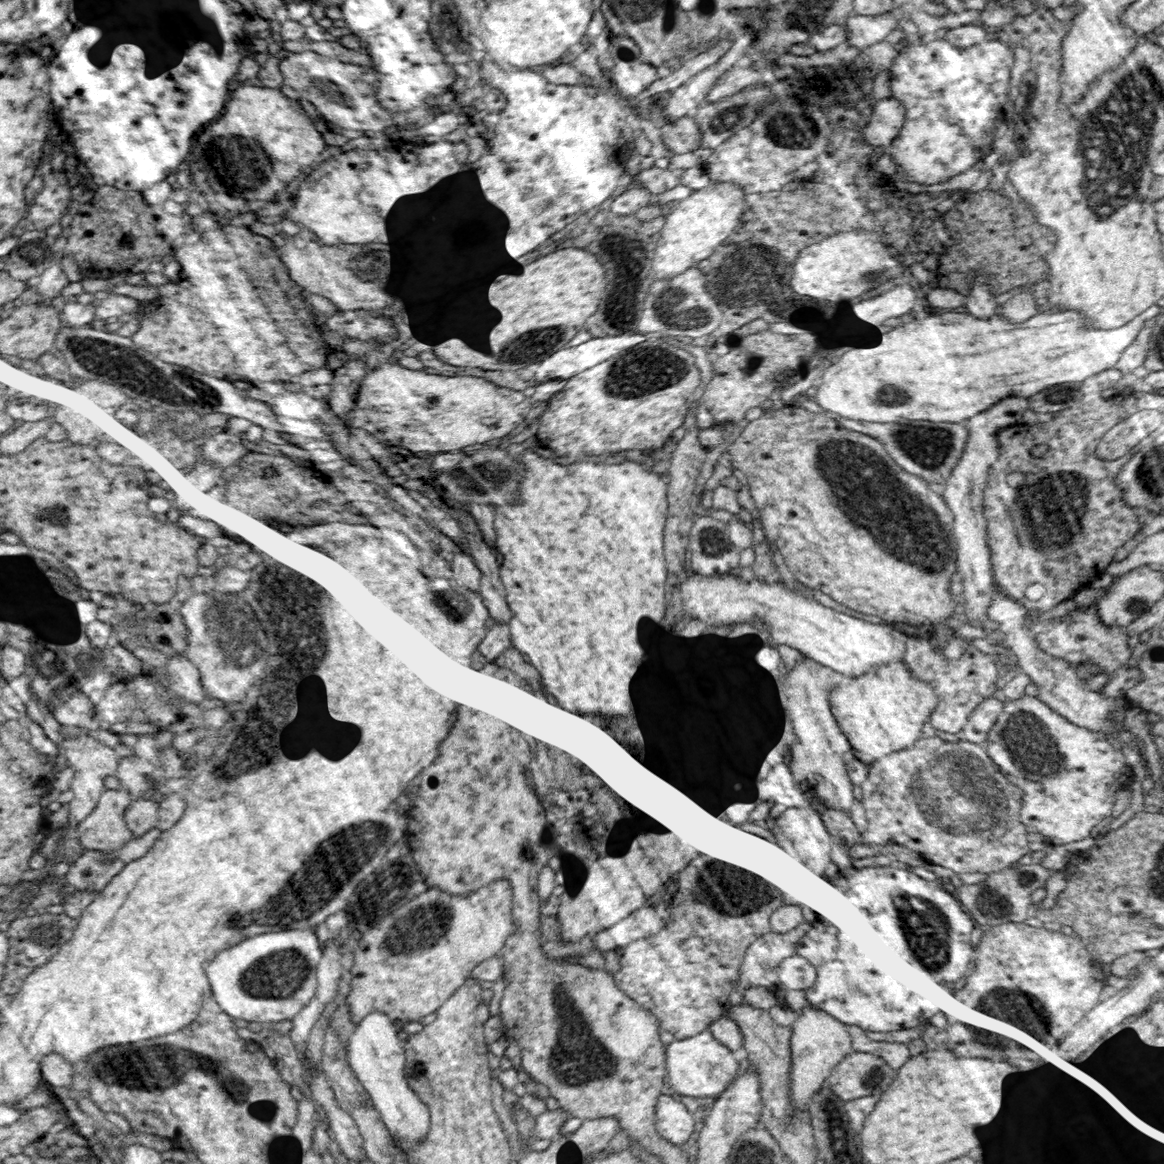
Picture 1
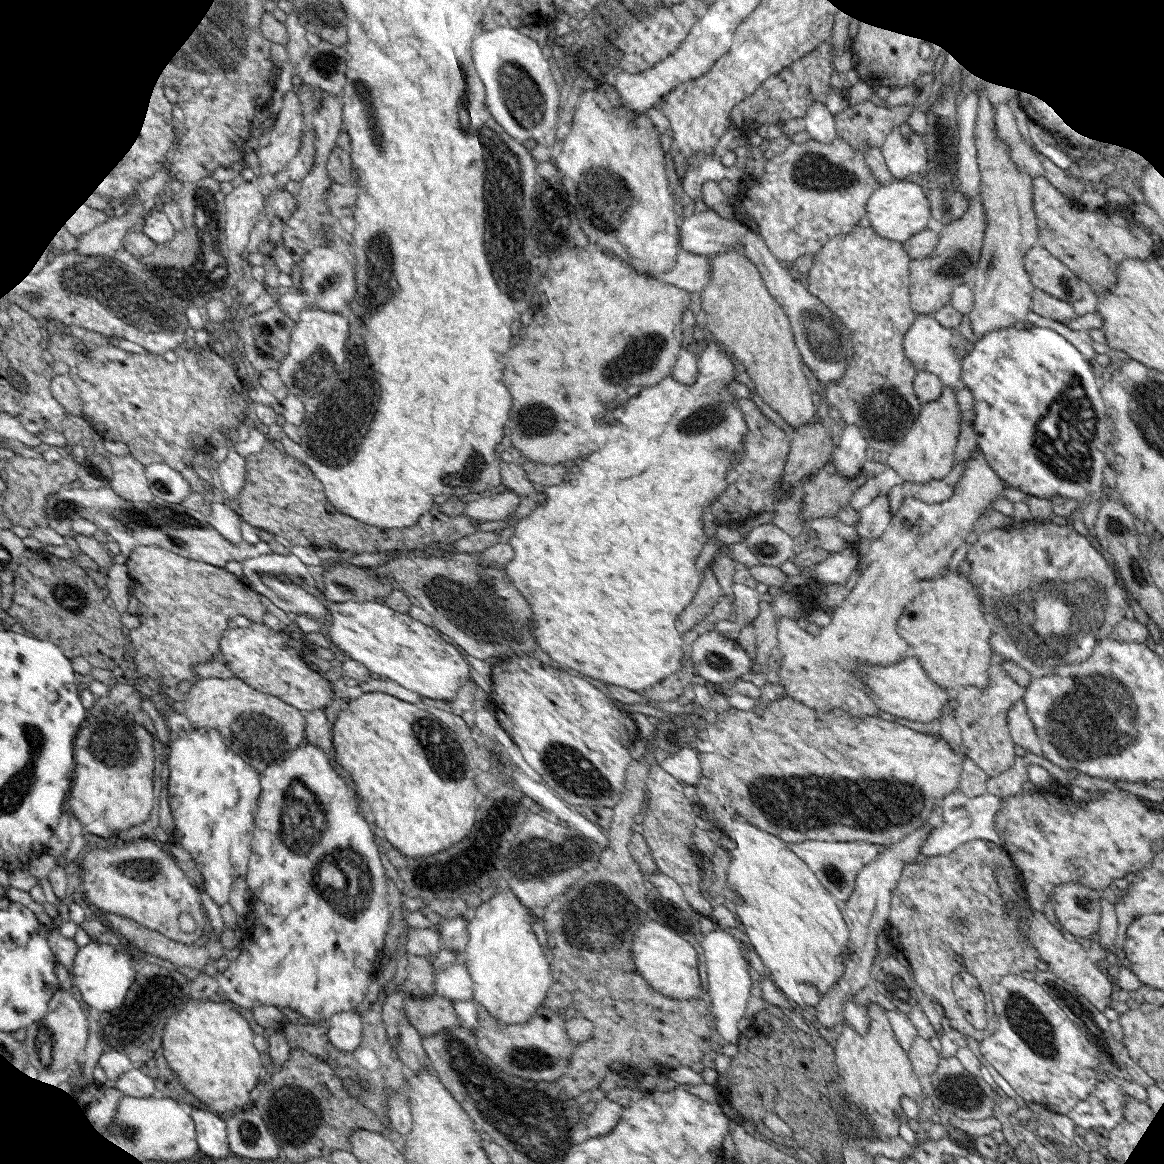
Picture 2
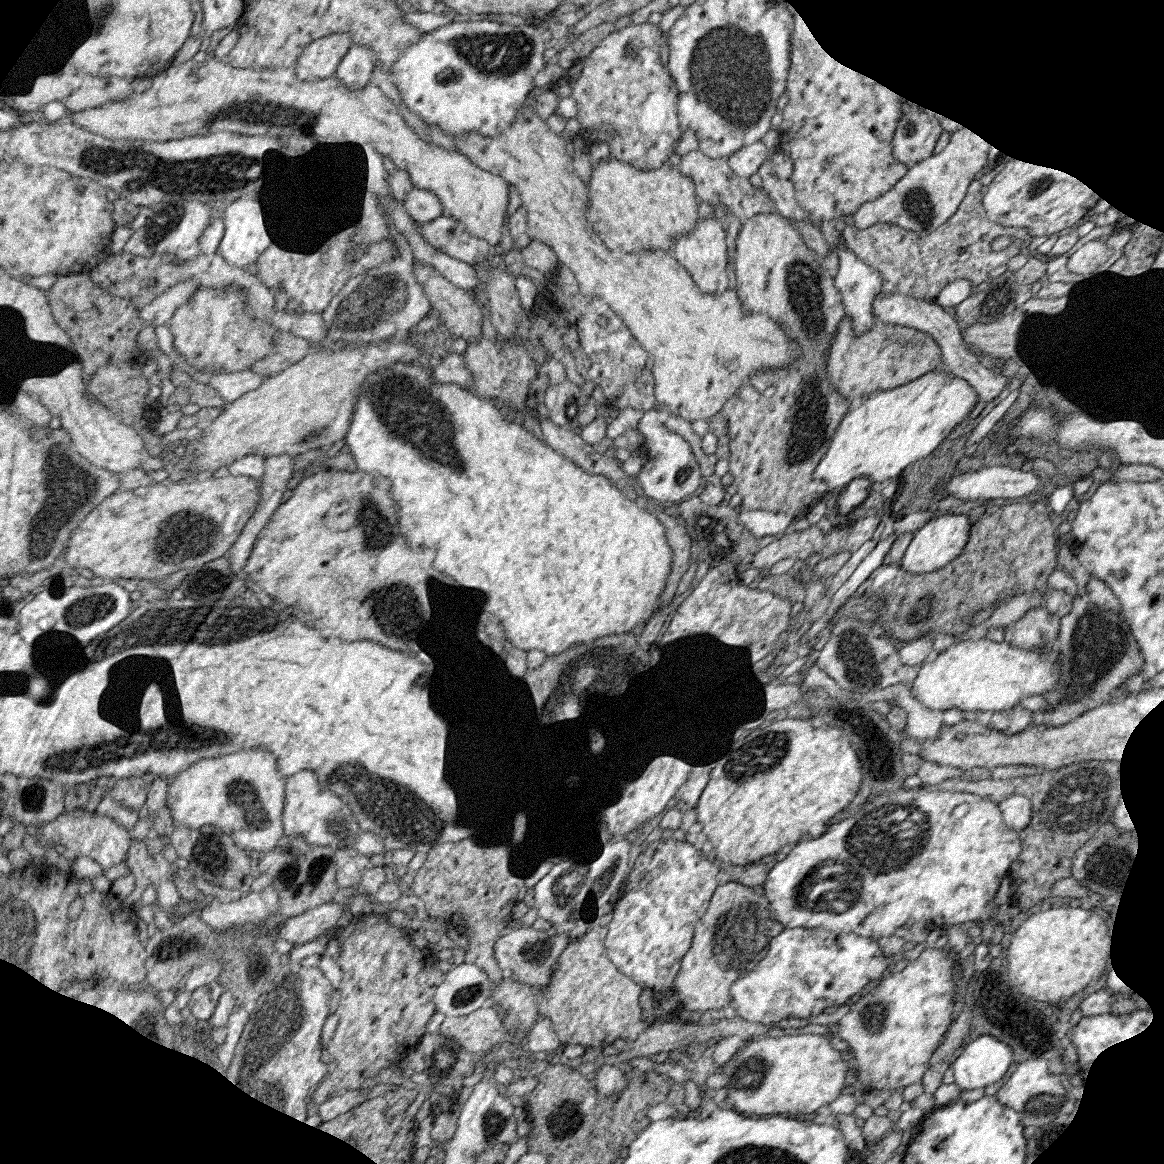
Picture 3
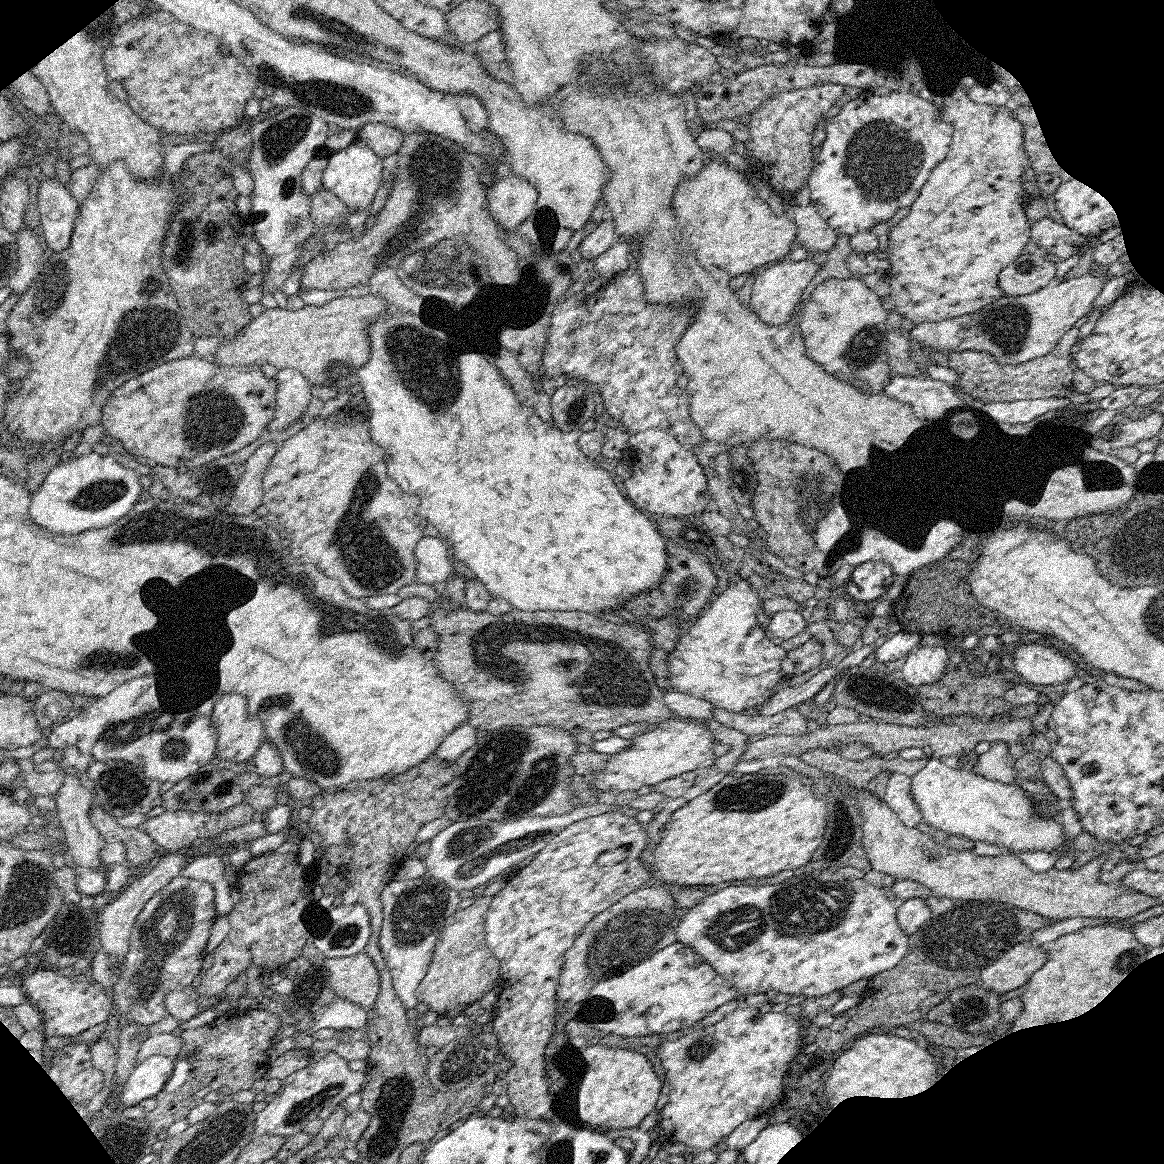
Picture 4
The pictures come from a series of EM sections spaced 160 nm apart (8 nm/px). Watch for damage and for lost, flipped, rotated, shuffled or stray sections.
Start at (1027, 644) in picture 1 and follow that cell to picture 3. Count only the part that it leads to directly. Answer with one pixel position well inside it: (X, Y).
(858, 284)

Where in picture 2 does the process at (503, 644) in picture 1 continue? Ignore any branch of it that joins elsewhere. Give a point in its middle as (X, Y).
(513, 475)

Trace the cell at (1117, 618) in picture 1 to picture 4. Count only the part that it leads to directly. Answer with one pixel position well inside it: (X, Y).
(1030, 272)

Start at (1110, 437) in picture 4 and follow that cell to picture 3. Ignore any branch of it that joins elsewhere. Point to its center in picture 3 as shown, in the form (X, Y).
(1091, 256)

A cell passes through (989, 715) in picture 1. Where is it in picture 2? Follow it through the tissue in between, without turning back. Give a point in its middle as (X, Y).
(1020, 727)

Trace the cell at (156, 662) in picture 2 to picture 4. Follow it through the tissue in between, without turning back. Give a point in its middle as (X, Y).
(460, 970)

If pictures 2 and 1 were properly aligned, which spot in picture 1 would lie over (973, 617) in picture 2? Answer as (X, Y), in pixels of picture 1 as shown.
(896, 756)

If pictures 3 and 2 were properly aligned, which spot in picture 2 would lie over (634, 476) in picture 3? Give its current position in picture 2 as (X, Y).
(710, 615)

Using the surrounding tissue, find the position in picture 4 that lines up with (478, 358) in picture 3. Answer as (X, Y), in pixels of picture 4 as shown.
(508, 345)

